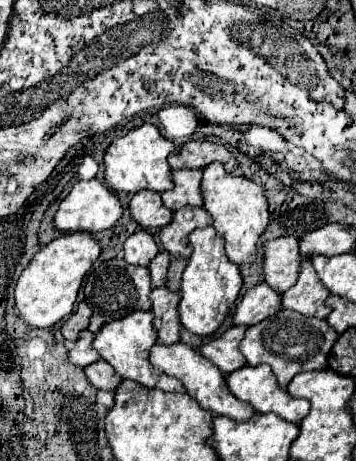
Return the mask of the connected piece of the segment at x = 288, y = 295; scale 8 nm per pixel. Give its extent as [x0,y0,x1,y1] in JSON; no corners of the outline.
[281,260,329,318]

